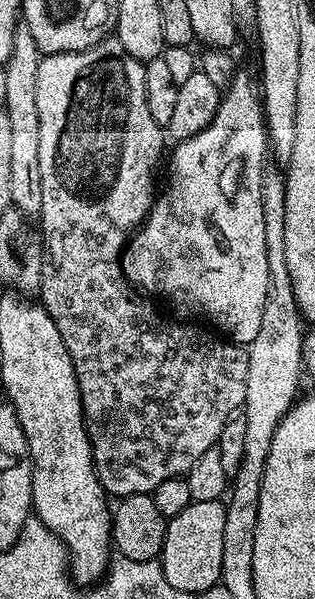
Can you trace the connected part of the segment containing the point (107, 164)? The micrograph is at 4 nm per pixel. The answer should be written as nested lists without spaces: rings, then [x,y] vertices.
[[[107,37],[83,51],[43,55],[40,69],[36,73],[36,109],[40,113],[40,181],[42,182],[40,234],[46,257],[46,263],[42,266],[40,302],[46,308],[48,317],[56,321],[56,329],[60,329],[60,337],[64,337],[64,349],[68,349],[72,357],[74,376],[80,389],[82,421],[86,424],[86,432],[90,438],[94,468],[100,485],[110,497],[149,495],[156,489],[156,485],[160,485],[160,481],[185,476],[186,472],[192,469],[192,465],[200,461],[203,453],[208,453],[208,449],[215,447],[220,437],[220,429],[224,429],[231,415],[243,406],[244,389],[248,385],[248,353],[245,346],[227,341],[217,334],[209,335],[198,327],[169,327],[154,312],[153,305],[145,303],[150,301],[141,294],[132,293],[132,288],[122,273],[122,252],[132,232],[141,227],[149,215],[150,205],[156,198],[154,166],[162,155],[162,146],[168,143],[163,124],[152,121],[152,113],[148,113],[148,97],[144,89],[145,72],[143,60],[132,58],[124,49],[124,45],[120,45],[117,37]]]

